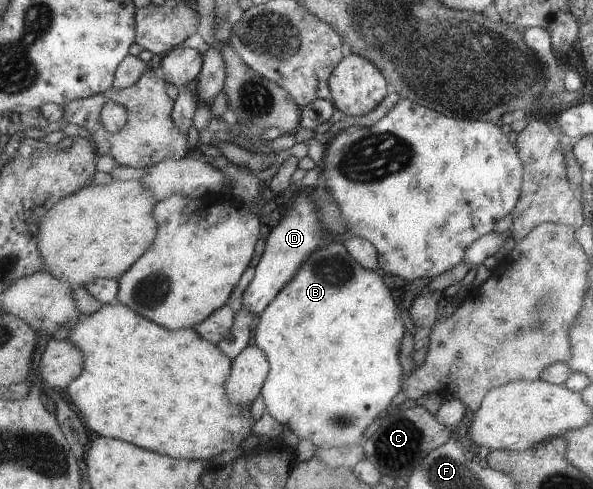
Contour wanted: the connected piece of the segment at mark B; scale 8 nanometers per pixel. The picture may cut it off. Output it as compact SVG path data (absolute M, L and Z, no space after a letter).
M330 240L326 245L318 247L313 254L301 264L297 274L292 275L289 283L274 295L273 302L269 304L258 315L256 328L254 329L254 347L265 353L266 360L269 363L268 377L261 387L262 401L266 406L265 412L268 413L281 426L288 429L300 440L307 439L312 441L316 448L334 448L350 447L350 445L361 444L364 440L362 433L364 429L374 422L376 415L380 411L388 410L394 403L399 400L400 380L403 376L400 365L400 340L404 333L404 325L400 319L400 313L390 297L390 291L386 289L384 281L375 271L363 269L350 255L346 252L344 245L333 243Z

